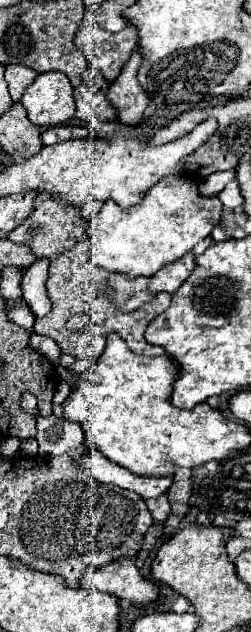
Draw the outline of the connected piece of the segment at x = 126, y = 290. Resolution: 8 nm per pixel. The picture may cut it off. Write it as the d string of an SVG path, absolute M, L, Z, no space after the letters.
M111 273L107 281L113 289L113 301L119 305L121 311L133 311L157 297L157 293L147 293L147 281L151 281L151 277L129 279L123 277L123 273Z

